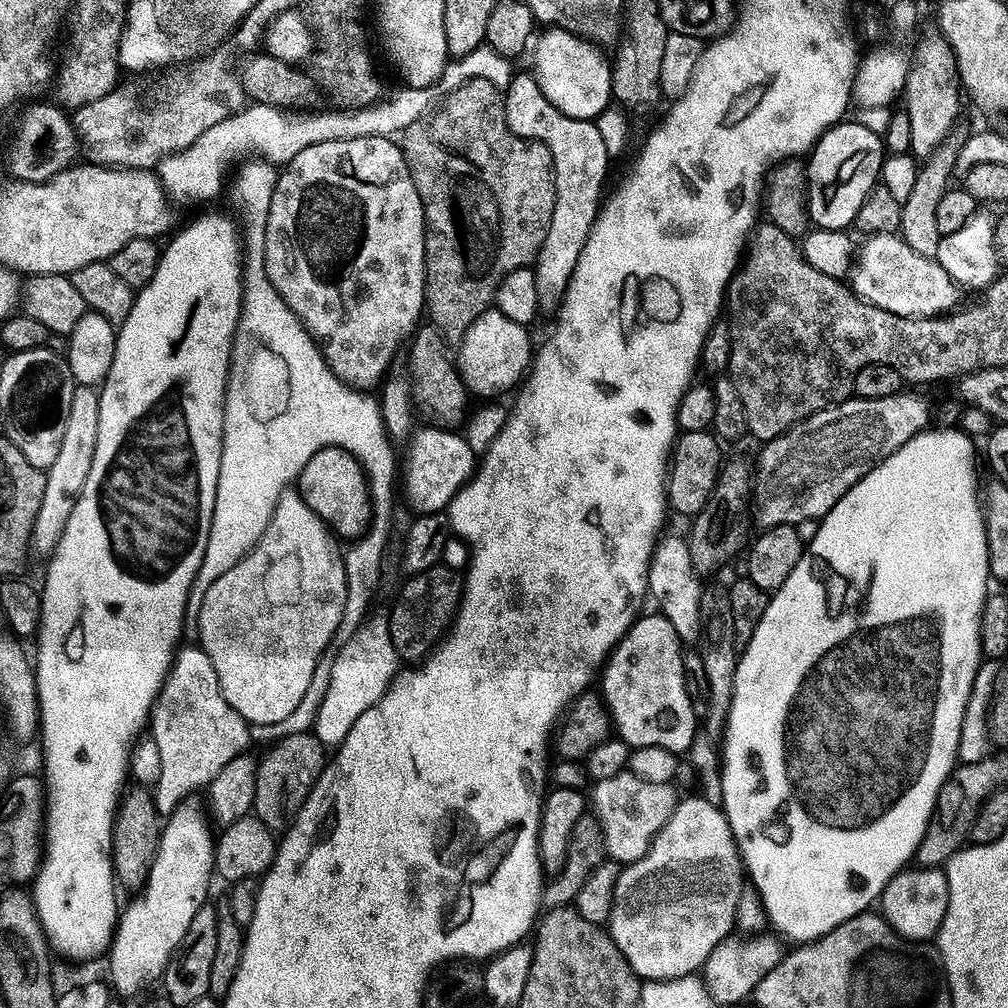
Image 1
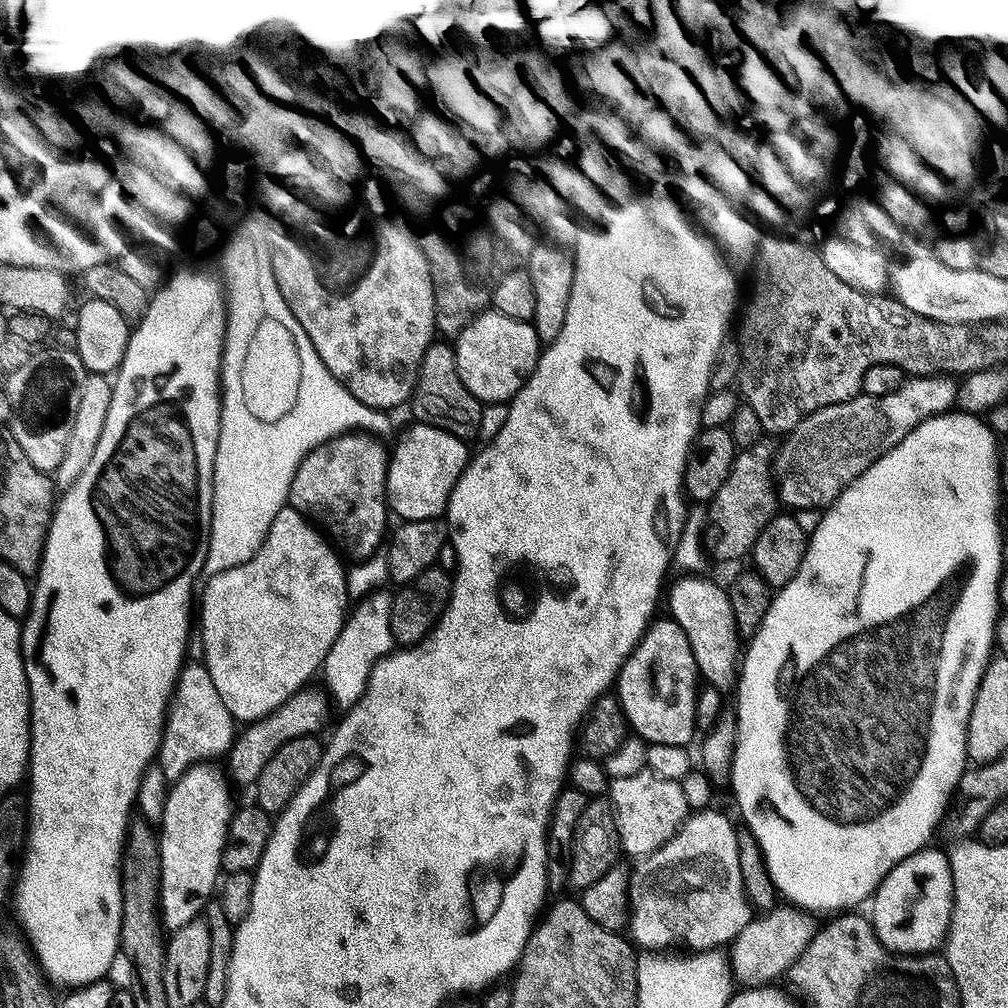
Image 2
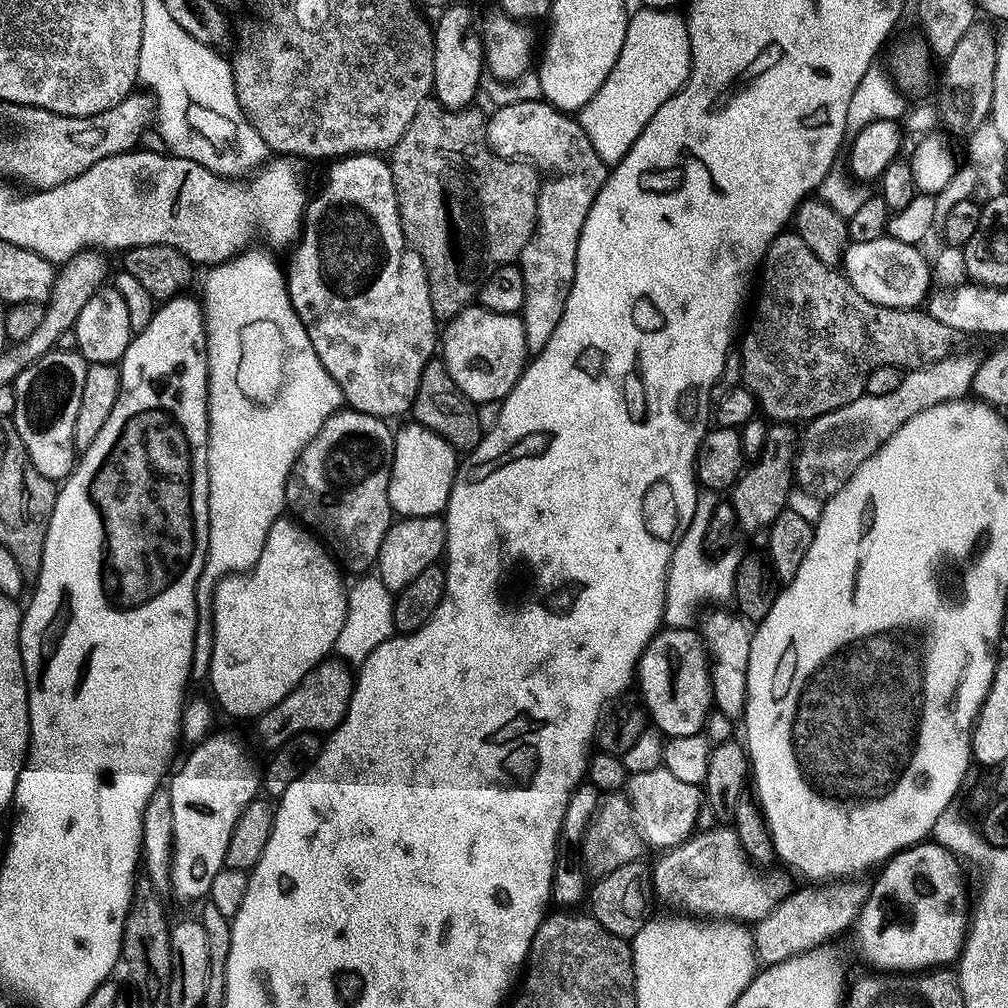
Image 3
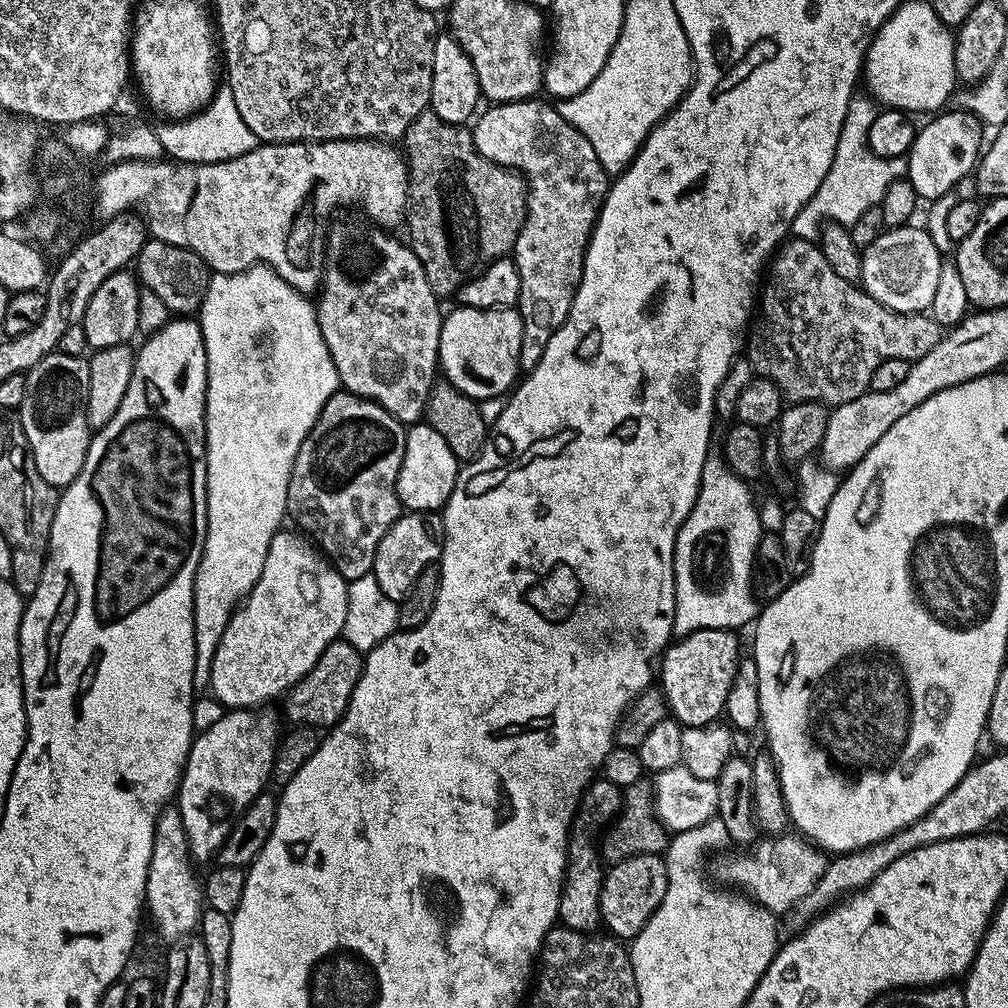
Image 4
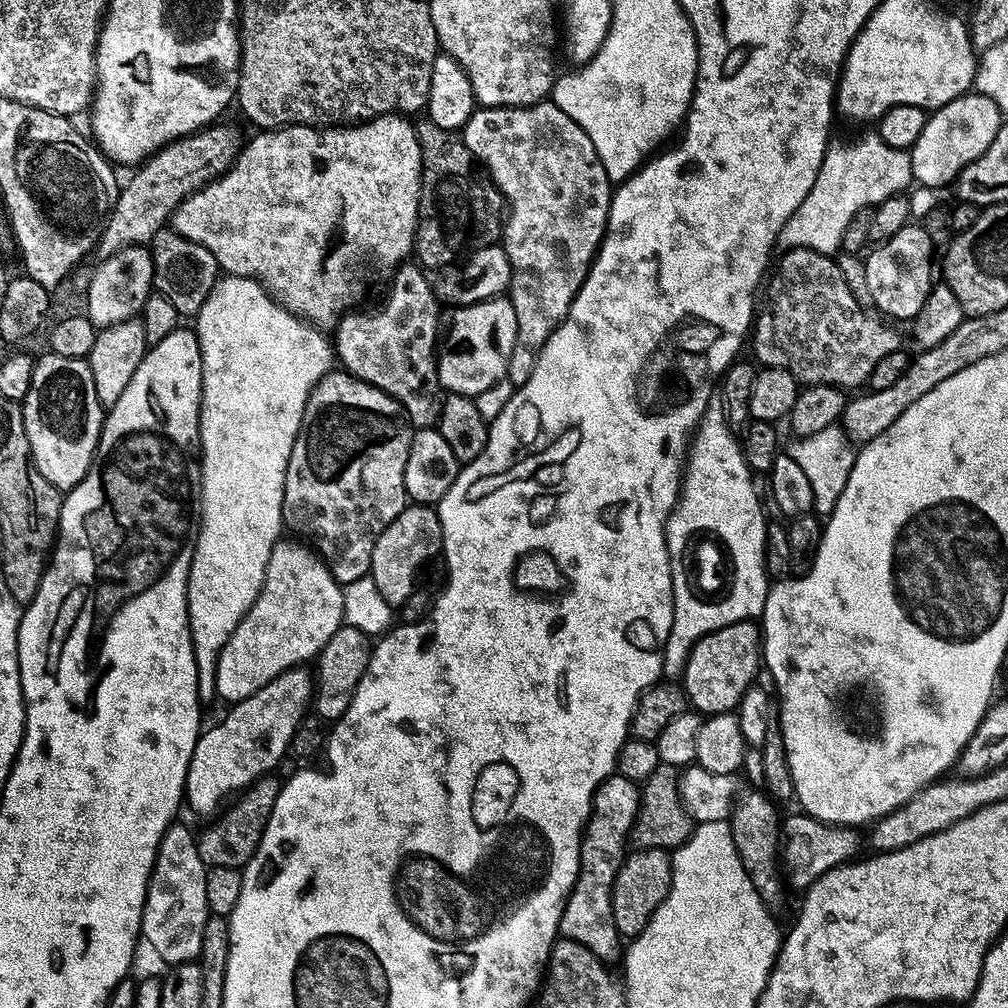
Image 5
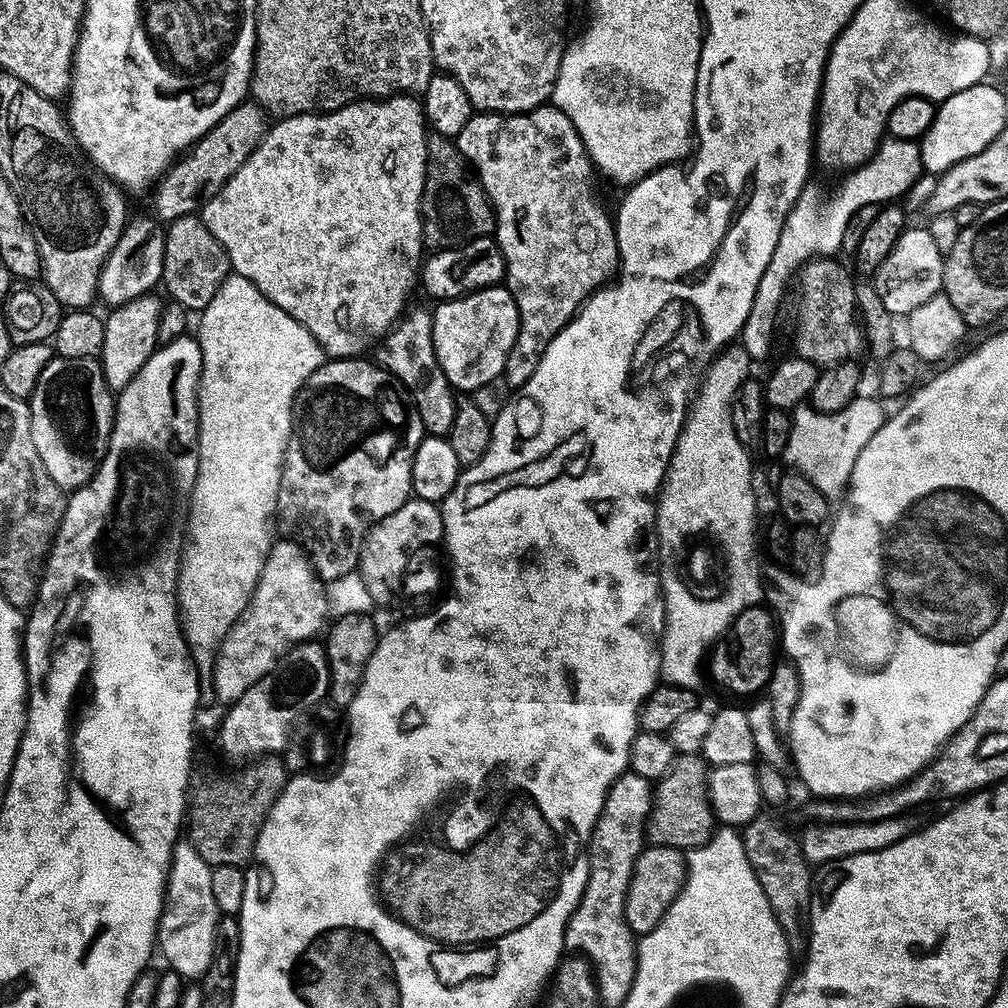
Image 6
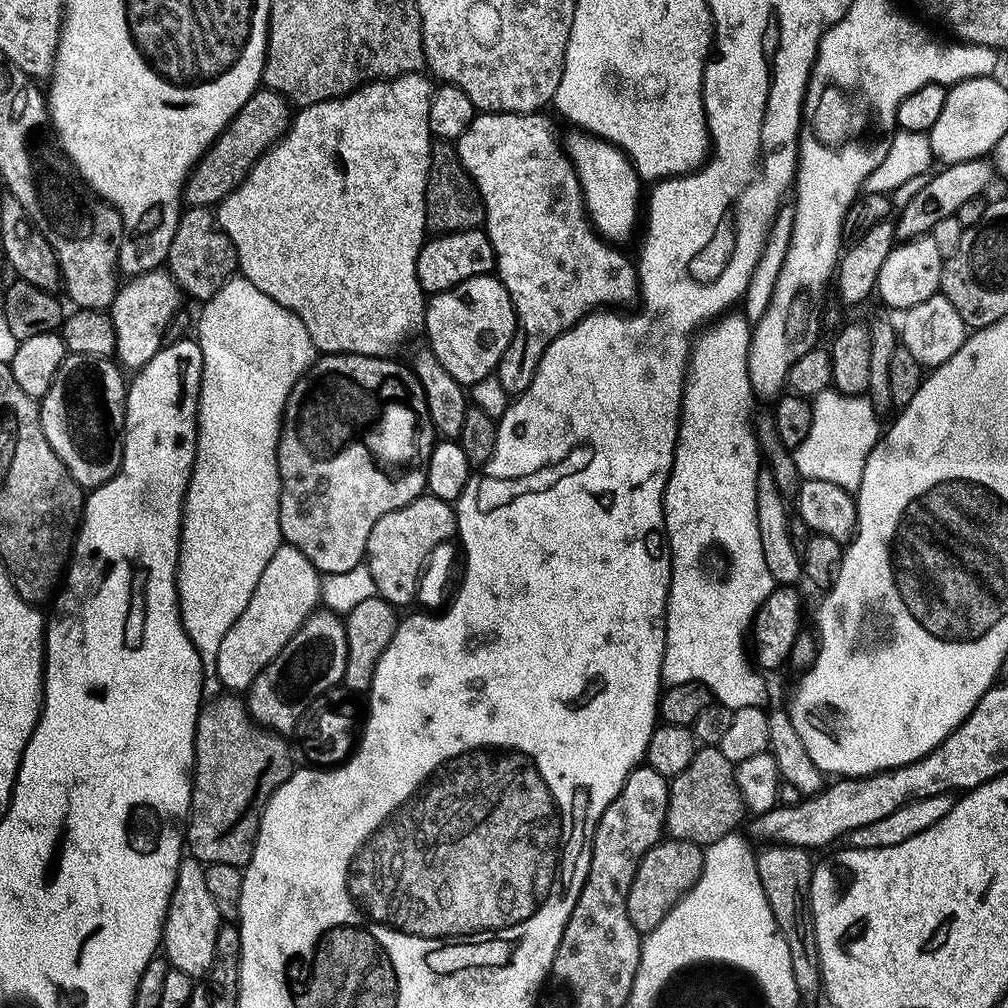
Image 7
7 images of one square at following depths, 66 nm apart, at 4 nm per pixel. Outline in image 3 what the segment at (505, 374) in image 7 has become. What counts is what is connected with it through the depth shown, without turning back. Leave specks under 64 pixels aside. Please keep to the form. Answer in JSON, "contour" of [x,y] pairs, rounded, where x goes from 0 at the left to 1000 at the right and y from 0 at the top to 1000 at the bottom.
{"contour":[[[541,98],[500,101],[489,115],[483,116],[484,143],[496,155],[524,160],[536,172],[536,213],[532,230],[522,240],[514,265],[522,280],[522,300],[518,316],[525,350],[537,349],[546,339],[571,271],[571,253],[577,224],[589,196],[595,191],[604,168],[593,157],[574,118],[544,102]]]}

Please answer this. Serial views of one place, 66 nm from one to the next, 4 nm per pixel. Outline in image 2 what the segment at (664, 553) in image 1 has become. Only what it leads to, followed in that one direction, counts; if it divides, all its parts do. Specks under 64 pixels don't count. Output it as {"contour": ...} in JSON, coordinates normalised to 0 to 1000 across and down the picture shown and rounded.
{"contour":[[[679,569],[661,587],[661,599],[667,605],[666,614],[680,626],[685,645],[690,654],[693,670],[703,680],[713,684],[725,684],[732,675],[732,656],[736,651],[736,632],[731,627],[728,607],[721,586],[706,575],[697,575],[694,569]]]}

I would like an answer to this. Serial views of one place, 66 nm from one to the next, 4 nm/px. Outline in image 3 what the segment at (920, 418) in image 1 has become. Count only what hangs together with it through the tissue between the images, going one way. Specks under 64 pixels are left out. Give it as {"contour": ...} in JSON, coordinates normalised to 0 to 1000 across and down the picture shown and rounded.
{"contour":[[[950,349],[941,351],[938,355],[935,355],[926,361],[920,361],[918,365],[898,368],[891,387],[886,387],[883,391],[871,391],[870,393],[858,391],[831,407],[811,413],[801,422],[802,430],[799,433],[797,430],[792,440],[788,461],[789,479],[799,488],[809,489],[813,494],[826,492],[850,468],[855,462],[855,458],[863,455],[899,418],[907,415],[907,411],[943,397],[957,396],[964,389],[964,380],[966,379],[967,369],[972,363],[972,357],[969,354],[964,354],[960,349]]]}

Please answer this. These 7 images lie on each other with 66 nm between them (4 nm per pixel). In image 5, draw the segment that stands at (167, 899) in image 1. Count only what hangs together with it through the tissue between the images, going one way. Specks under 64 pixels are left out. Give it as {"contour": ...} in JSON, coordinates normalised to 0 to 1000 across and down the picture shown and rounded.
{"contour":[[[295,661],[277,667],[244,693],[233,695],[222,715],[211,722],[203,721],[194,734],[187,761],[186,801],[188,798],[198,810],[213,811],[231,788],[248,781],[258,771],[273,767],[278,753],[287,749],[290,730],[303,713],[302,705],[305,702],[307,705],[311,694],[311,668],[305,662]]]}

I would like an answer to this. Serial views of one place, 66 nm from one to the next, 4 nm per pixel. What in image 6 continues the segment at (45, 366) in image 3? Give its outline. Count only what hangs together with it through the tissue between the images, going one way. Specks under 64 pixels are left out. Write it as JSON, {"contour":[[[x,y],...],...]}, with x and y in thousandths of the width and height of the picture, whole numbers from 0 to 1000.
{"contour":[[[53,352],[52,357],[42,367],[42,375],[30,394],[30,427],[34,431],[34,442],[38,446],[41,463],[52,474],[57,484],[74,486],[81,483],[95,468],[107,445],[107,436],[111,430],[111,420],[115,418],[113,387],[103,374],[103,362],[98,356],[81,354],[67,355]]]}

